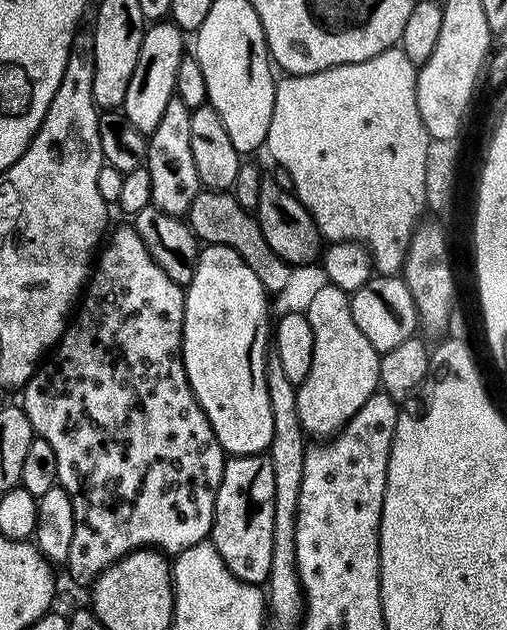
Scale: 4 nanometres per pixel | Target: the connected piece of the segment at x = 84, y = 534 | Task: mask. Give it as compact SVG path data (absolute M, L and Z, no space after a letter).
M132 225L121 226L113 235L111 234L100 247L99 257L92 267L87 285L83 290L83 297L76 307L77 322L68 323L67 332L61 335L61 341L44 359L43 365L37 373L31 376L31 380L19 394L21 397L19 405L27 412L27 420L31 420L34 435L45 440L55 452L56 481L67 492L67 496L71 496L71 508L75 508L75 540L71 540L67 569L69 569L70 576L79 585L85 587L88 587L94 578L99 577L108 566L138 548L152 548L166 555L176 556L182 554L187 548L206 541L213 528L217 489L227 461L225 451L221 449L203 408L193 394L191 384L187 380L185 365L181 359L181 333L185 319L183 287L175 280L171 280L171 276L167 276L167 272L163 272L159 264L155 264L147 244L143 244L139 232Z

